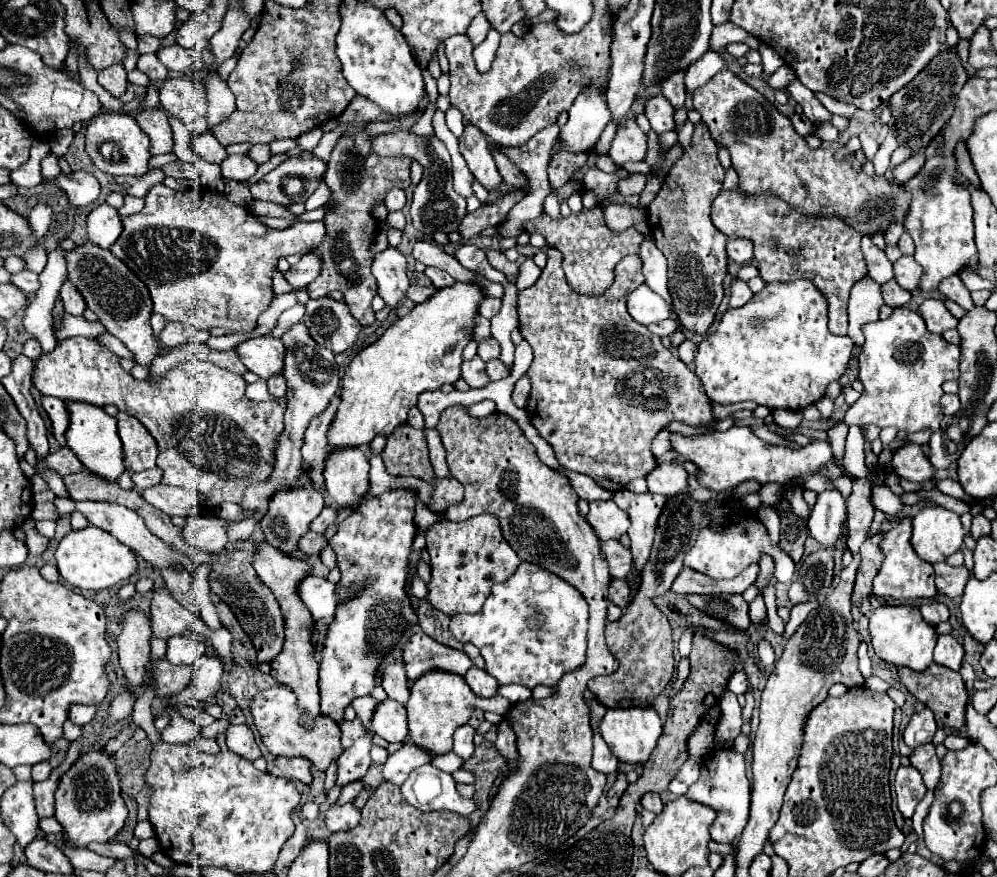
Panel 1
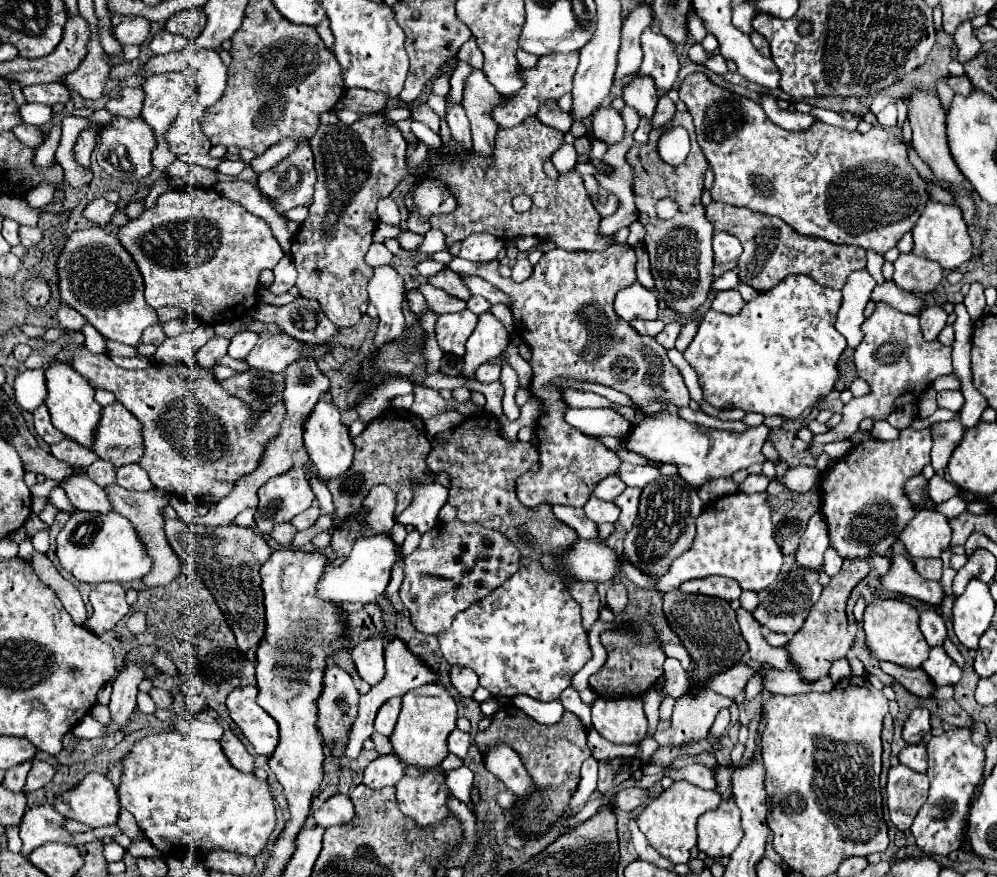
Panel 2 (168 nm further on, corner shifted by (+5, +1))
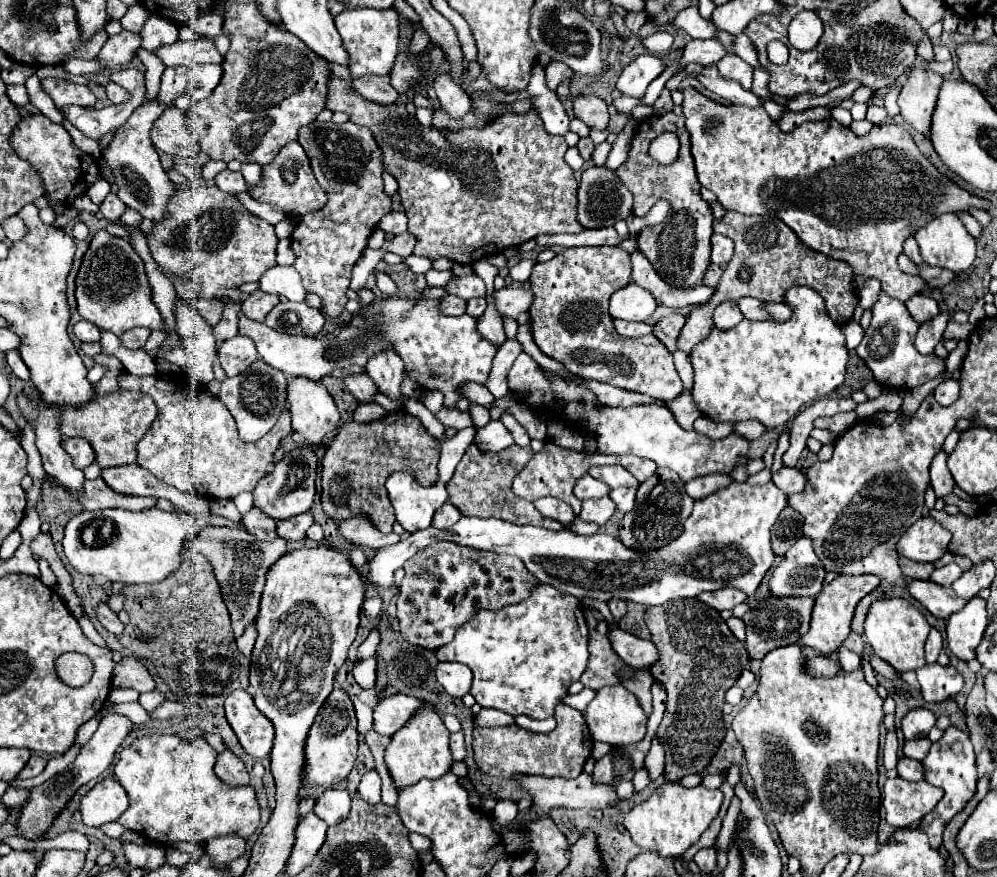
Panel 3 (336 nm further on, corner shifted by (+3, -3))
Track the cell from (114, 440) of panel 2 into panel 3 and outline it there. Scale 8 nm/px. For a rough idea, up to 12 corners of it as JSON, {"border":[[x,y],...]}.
{"border":[[116,388],[66,408],[62,438],[84,436],[100,468],[134,464],[158,408]]}

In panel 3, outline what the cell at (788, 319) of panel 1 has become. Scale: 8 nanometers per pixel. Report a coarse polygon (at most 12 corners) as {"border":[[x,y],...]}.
{"border":[[812,288],[788,322],[694,346],[714,422],[776,428],[844,382],[848,348]]}

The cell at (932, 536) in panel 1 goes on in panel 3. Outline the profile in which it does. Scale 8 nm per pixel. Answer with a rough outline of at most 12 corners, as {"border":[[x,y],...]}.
{"border":[[924,516],[896,544],[900,556],[934,562],[952,534]]}

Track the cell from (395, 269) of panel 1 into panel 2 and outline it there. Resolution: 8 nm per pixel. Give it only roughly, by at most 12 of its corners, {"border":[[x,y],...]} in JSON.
{"border":[[392,266],[374,268],[370,304],[378,308],[374,348],[400,338],[406,288]]}

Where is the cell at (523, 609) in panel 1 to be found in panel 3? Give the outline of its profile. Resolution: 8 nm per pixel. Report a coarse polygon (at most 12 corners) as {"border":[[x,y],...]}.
{"border":[[540,584],[440,648],[482,708],[550,718],[588,664],[576,596]]}

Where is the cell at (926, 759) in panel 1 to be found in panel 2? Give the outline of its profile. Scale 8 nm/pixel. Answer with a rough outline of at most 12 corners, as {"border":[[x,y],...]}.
{"border":[[926,744],[906,746],[900,764],[914,772],[926,772]]}

